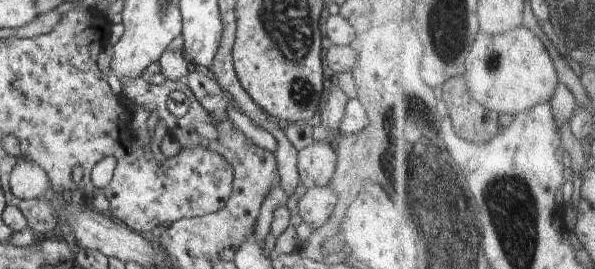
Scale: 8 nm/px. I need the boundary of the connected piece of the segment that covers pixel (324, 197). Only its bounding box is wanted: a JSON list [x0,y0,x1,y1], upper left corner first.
[298,185,337,230]

